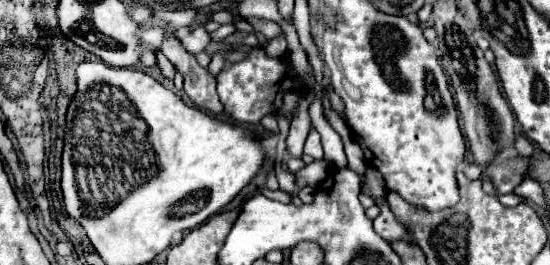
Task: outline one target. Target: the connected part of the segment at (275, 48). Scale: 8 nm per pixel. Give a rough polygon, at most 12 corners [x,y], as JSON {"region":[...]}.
{"region":[[285,34],[269,40],[265,50],[269,56],[287,52]]}

